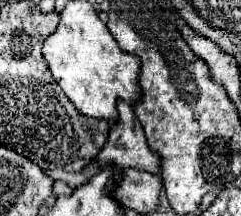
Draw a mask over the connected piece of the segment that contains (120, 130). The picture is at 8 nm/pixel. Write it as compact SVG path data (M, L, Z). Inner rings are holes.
M119 100L119 102L117 102L117 112L119 112L119 118L117 118L117 120L113 122L113 126L111 126L109 142L103 146L101 154L90 162L85 170L81 170L79 173L63 172L63 170L44 170L45 174L51 176L55 181L65 181L73 188L88 182L92 176L99 172L101 166L105 166L105 164L109 164L109 162L117 164L119 168L137 168L137 170L147 170L147 172L151 172L151 174L157 174L157 172L159 172L159 156L149 150L147 140L145 140L145 134L143 134L143 130L141 130L141 124L137 122L137 116L133 114L131 104Z

